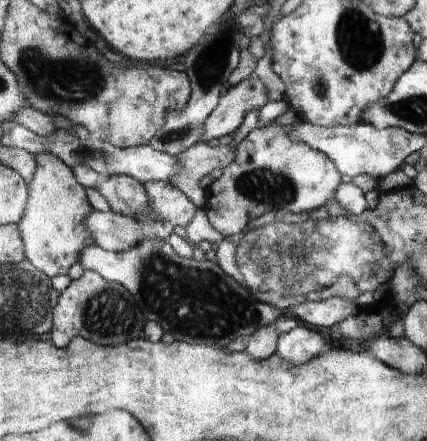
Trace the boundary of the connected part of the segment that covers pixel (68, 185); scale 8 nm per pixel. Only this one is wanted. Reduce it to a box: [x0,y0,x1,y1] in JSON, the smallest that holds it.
[17,151,95,276]

